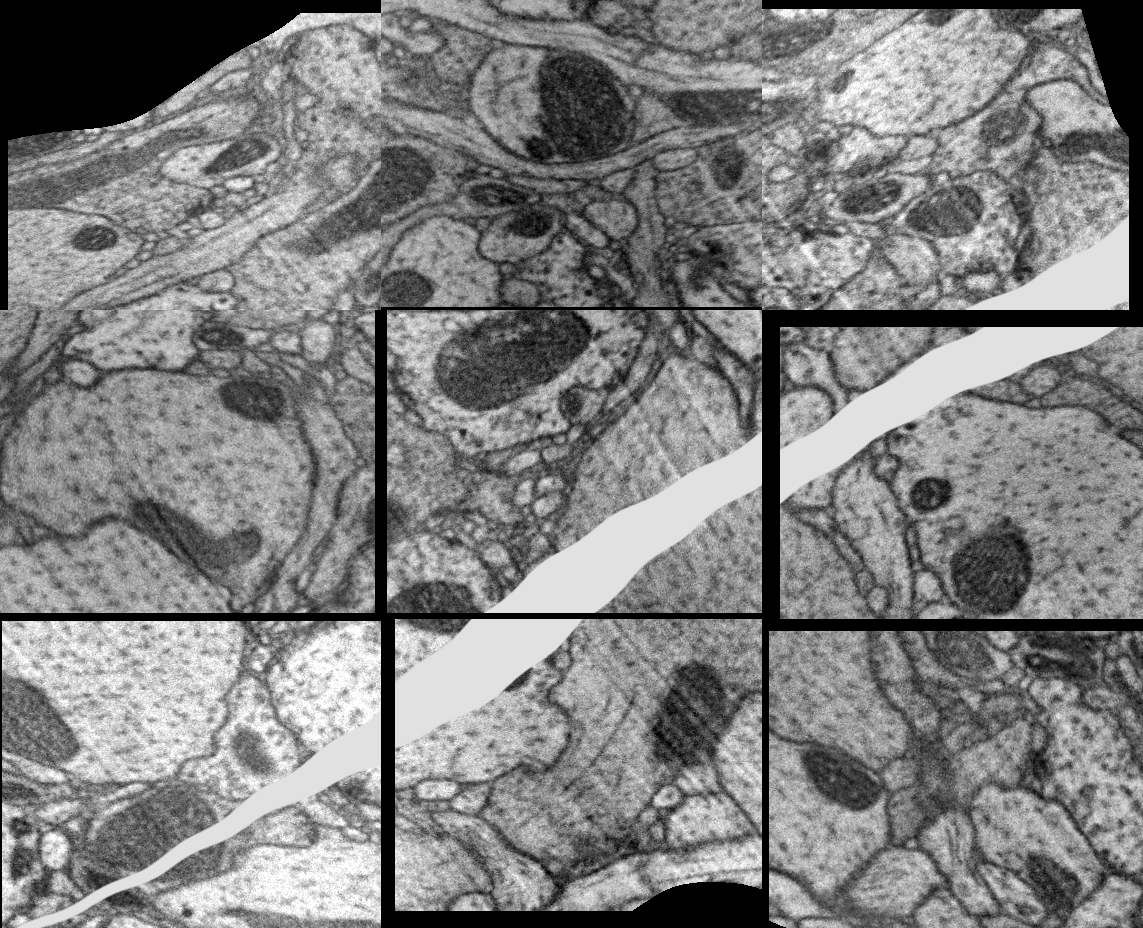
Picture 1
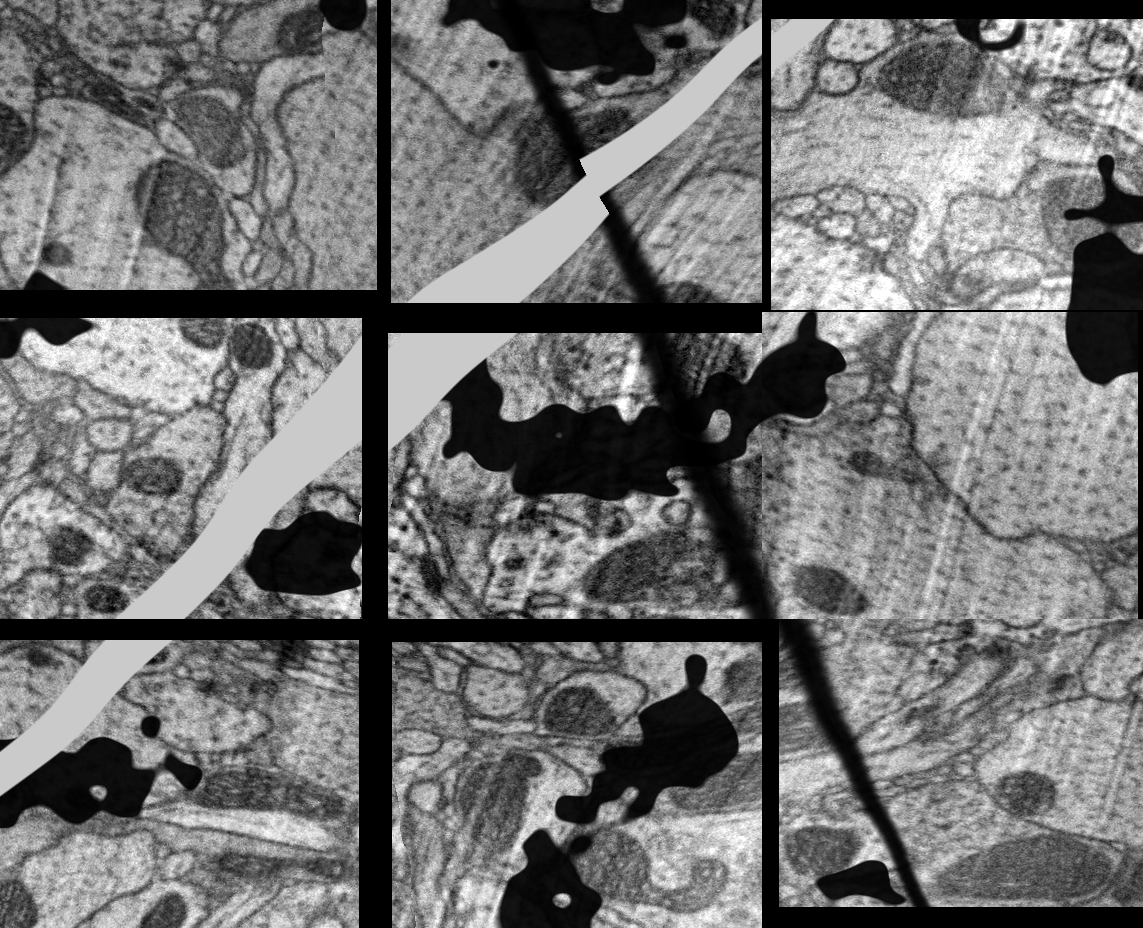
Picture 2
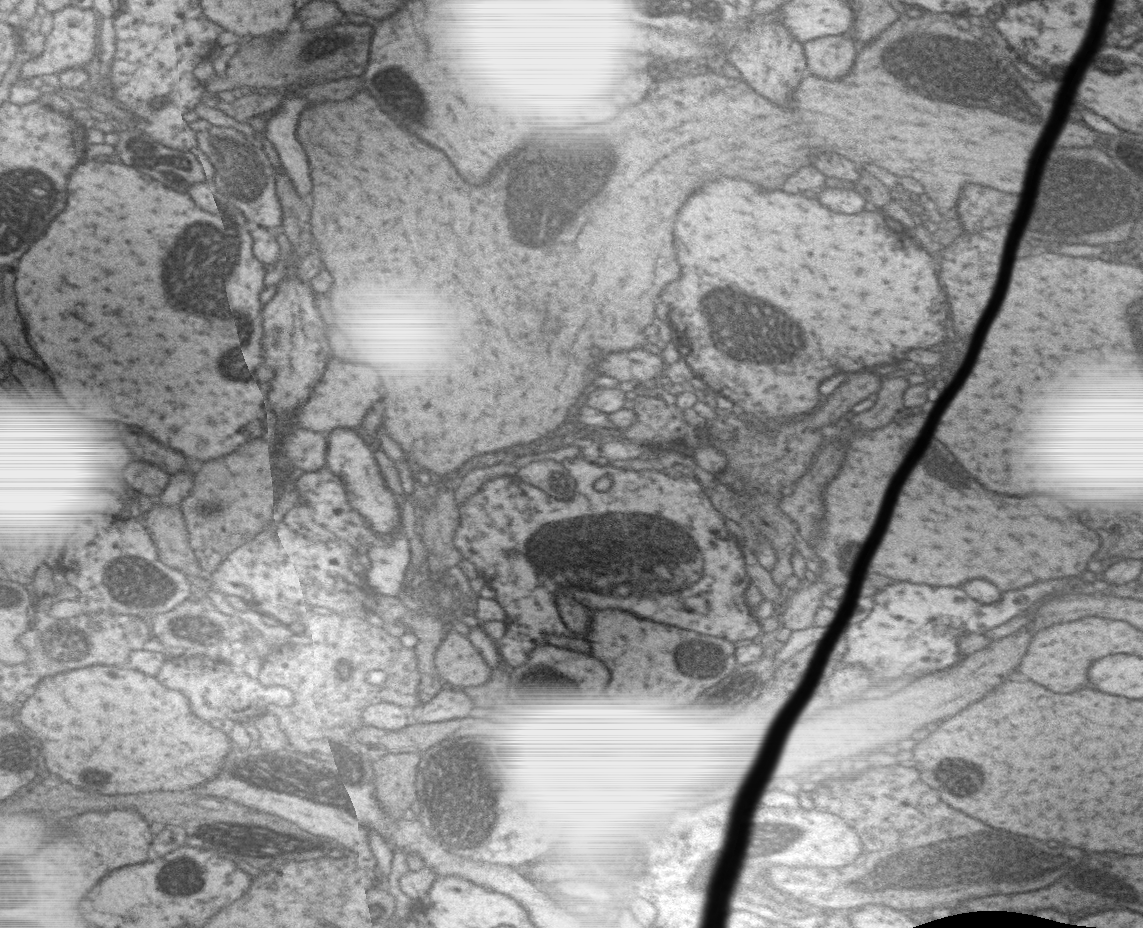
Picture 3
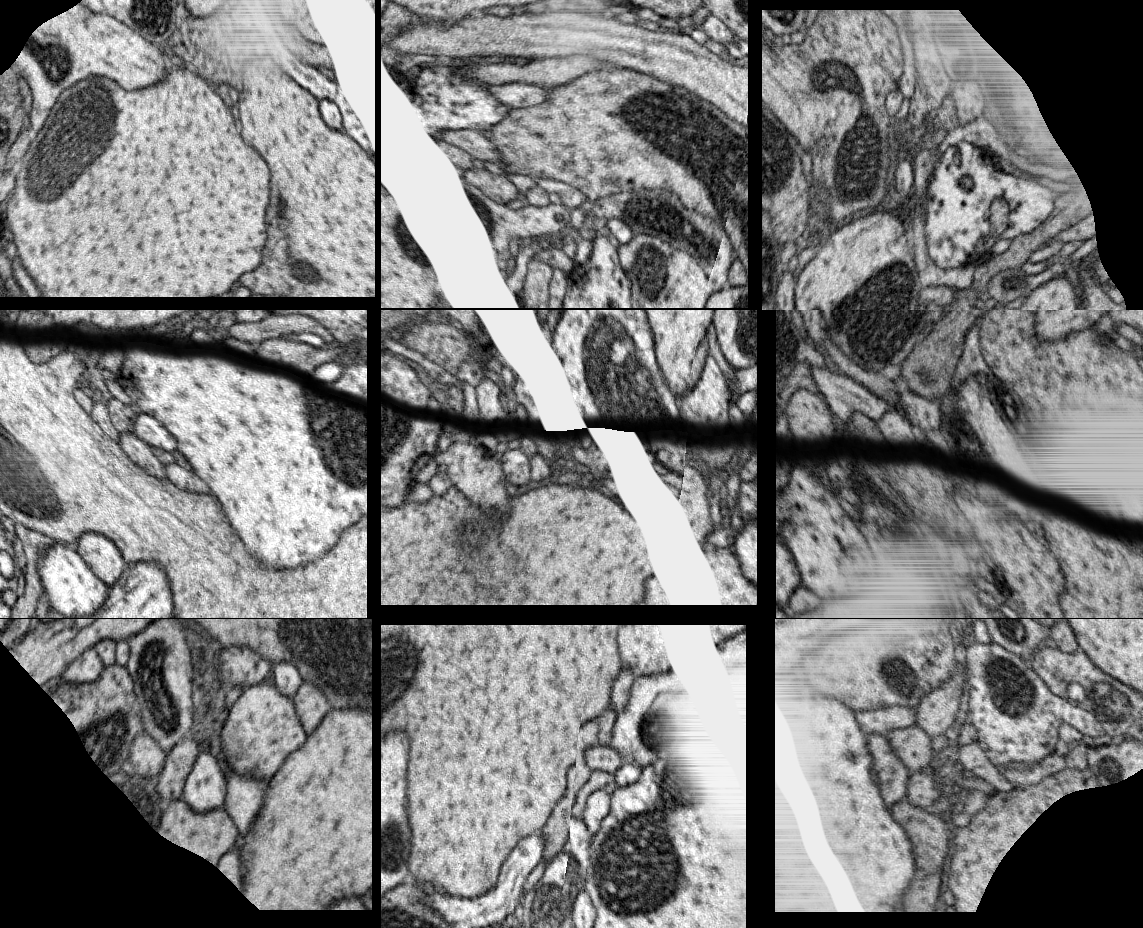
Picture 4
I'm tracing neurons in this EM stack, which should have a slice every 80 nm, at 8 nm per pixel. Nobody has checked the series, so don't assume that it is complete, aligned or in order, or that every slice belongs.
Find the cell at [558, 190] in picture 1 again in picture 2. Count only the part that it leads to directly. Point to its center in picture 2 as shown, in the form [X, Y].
[583, 759]

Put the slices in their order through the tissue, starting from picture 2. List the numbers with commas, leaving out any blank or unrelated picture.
2, 4, 3, 1

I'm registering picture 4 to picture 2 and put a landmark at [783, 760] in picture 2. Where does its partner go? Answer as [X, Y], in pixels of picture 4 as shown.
[739, 122]

